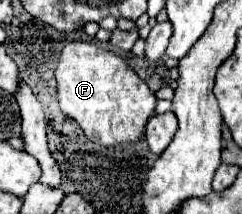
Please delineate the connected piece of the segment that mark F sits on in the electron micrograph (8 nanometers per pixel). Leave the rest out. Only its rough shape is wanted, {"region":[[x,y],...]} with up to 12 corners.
{"region":[[66,43],[58,101],[104,147],[138,141],[156,95],[118,55]]}

